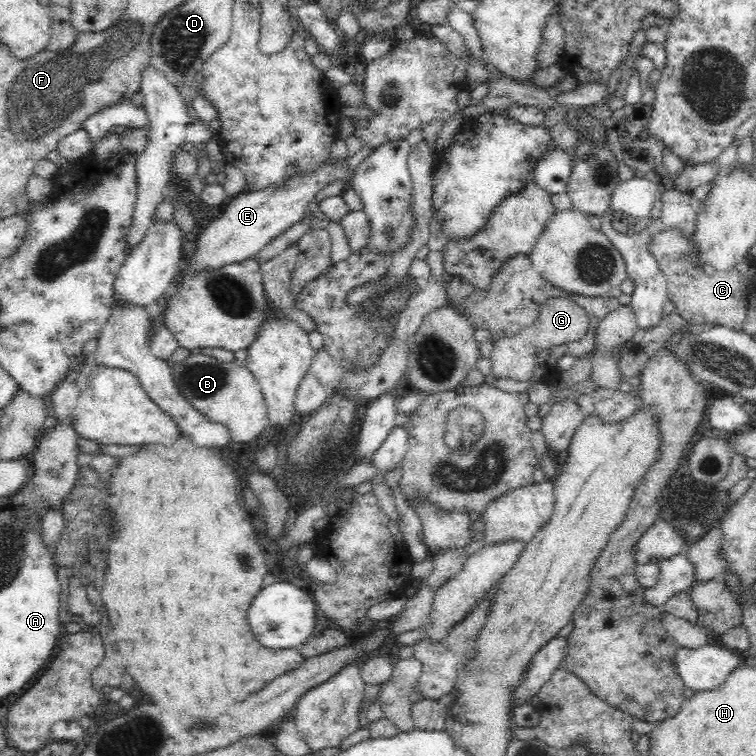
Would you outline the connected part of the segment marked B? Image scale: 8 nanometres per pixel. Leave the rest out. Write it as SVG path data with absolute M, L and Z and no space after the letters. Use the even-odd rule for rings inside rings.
M192 354L183 362L174 364L172 368L172 377L174 383L177 384L178 390L182 397L206 419L220 423L228 429L228 435L232 444L238 442L250 442L259 436L260 432L268 427L269 420L267 414L267 405L260 390L260 385L255 380L255 377L245 368L242 362L221 362L216 360L213 356L206 354Z

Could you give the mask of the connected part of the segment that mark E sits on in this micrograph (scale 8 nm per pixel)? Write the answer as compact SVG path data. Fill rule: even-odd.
M330 154L328 160L324 164L318 164L318 168L314 168L312 172L298 172L278 184L270 184L268 188L238 193L223 205L222 215L213 219L198 235L196 252L189 260L189 266L193 266L193 270L204 270L254 258L254 254L272 238L288 230L292 223L303 220L308 212L308 204L324 186L338 181L346 182L351 175L347 160L335 160Z

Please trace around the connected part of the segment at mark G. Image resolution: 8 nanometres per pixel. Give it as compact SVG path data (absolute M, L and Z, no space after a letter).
M556 296L549 298L541 308L539 318L530 326L520 330L516 336L502 338L493 344L491 359L494 376L498 379L514 379L522 383L532 383L537 376L538 349L562 345L569 341L578 341L588 332L589 324L587 312L578 306L572 297Z

